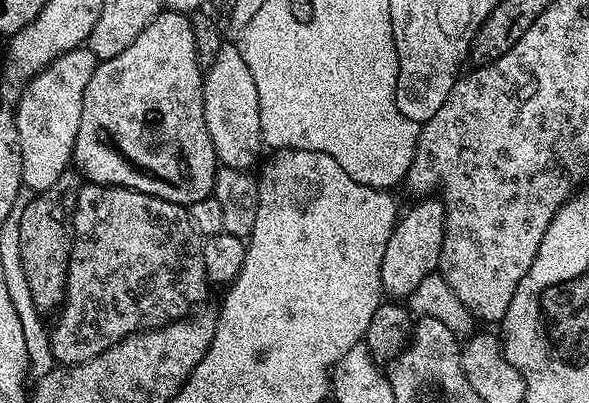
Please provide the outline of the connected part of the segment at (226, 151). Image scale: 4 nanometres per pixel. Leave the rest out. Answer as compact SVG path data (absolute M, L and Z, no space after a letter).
M226 42L218 50L214 64L207 67L203 82L203 115L206 117L207 132L210 133L211 143L217 161L228 167L236 167L239 170L248 170L257 160L260 150L263 149L263 138L261 136L261 109L258 108L258 92L254 85L254 78L250 68L241 56L239 45Z

